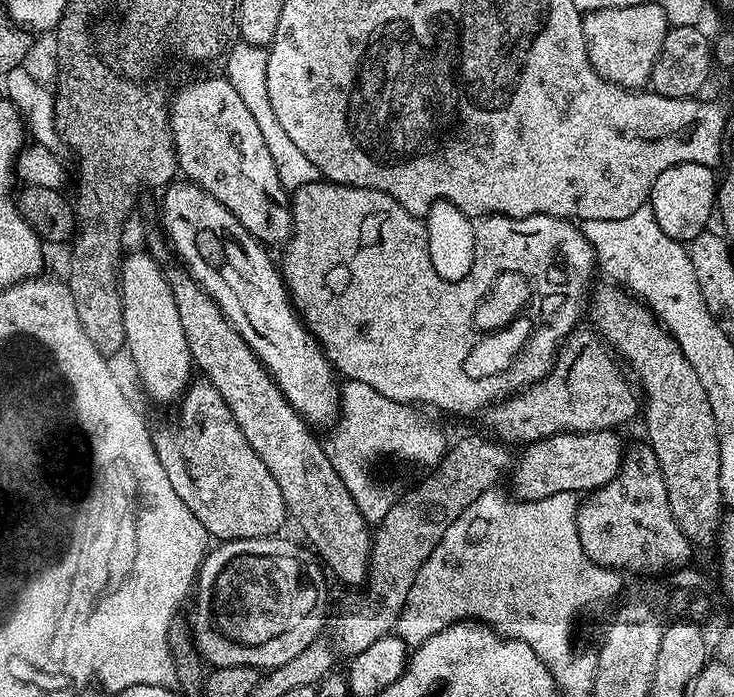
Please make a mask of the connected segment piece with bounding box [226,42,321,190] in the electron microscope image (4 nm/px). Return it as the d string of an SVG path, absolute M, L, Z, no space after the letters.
M236 42L227 49L228 69L226 75L230 86L238 90L242 102L250 109L250 114L254 114L254 122L258 122L258 130L262 130L262 138L266 141L266 150L270 150L270 158L274 158L274 166L278 170L278 178L286 190L295 190L301 184L313 184L315 180L321 179L318 166L294 146L294 141L286 135L286 130L282 130L282 125L278 123L278 118L274 115L274 109L270 107L270 94L266 90L266 62L268 61L267 47L259 48L253 44Z

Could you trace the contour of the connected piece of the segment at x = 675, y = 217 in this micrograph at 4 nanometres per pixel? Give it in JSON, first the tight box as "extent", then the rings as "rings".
{"extent":[650,164,717,242],"rings":[[[679,164],[670,166],[670,170],[662,170],[654,182],[650,197],[658,226],[662,226],[662,231],[670,234],[670,238],[690,242],[709,227],[711,216],[713,219],[717,187],[717,173],[704,164]]]}

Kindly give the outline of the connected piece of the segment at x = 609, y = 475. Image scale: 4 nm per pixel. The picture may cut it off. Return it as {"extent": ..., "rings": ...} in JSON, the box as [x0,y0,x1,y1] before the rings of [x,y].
{"extent":[511,430,625,500],"rings":[[[612,430],[602,432],[559,432],[556,436],[546,436],[527,445],[524,457],[515,461],[511,469],[512,488],[515,499],[541,500],[554,494],[570,492],[587,494],[595,492],[620,473],[620,463],[624,460],[625,445],[620,445],[617,433]]]}

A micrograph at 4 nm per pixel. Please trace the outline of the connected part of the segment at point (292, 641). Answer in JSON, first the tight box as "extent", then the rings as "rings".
{"extent":[190,535,328,670],"rings":[[[279,535],[263,536],[262,538],[246,538],[245,540],[226,540],[217,543],[204,557],[200,565],[199,575],[195,579],[194,595],[192,600],[192,622],[190,629],[192,642],[196,652],[199,653],[201,661],[205,665],[210,664],[213,669],[224,667],[250,667],[257,670],[269,670],[290,662],[292,658],[301,654],[306,646],[321,635],[320,627],[324,624],[324,603],[328,600],[328,588],[324,585],[325,569],[321,561],[303,543],[295,544],[292,540],[280,540]]]}

